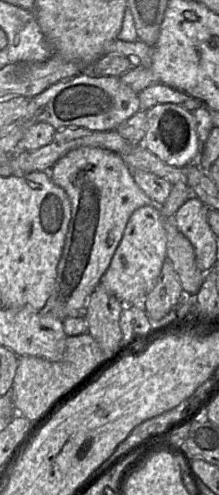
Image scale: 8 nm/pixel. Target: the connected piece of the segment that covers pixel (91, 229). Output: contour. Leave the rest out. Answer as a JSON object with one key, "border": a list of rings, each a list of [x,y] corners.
{"border":[[[97,147],[72,150],[54,164],[49,175],[52,181],[67,193],[71,201],[71,219],[62,256],[57,266],[54,289],[43,309],[48,314],[65,319],[83,313],[90,295],[111,263],[132,213],[143,206],[157,205],[136,184],[131,168],[123,161],[121,155],[110,150]]]}

